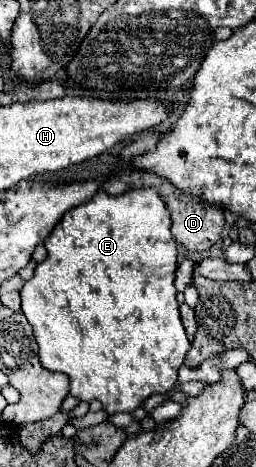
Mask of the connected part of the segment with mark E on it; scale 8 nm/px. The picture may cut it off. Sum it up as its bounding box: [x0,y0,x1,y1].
[21,189,208,417]

